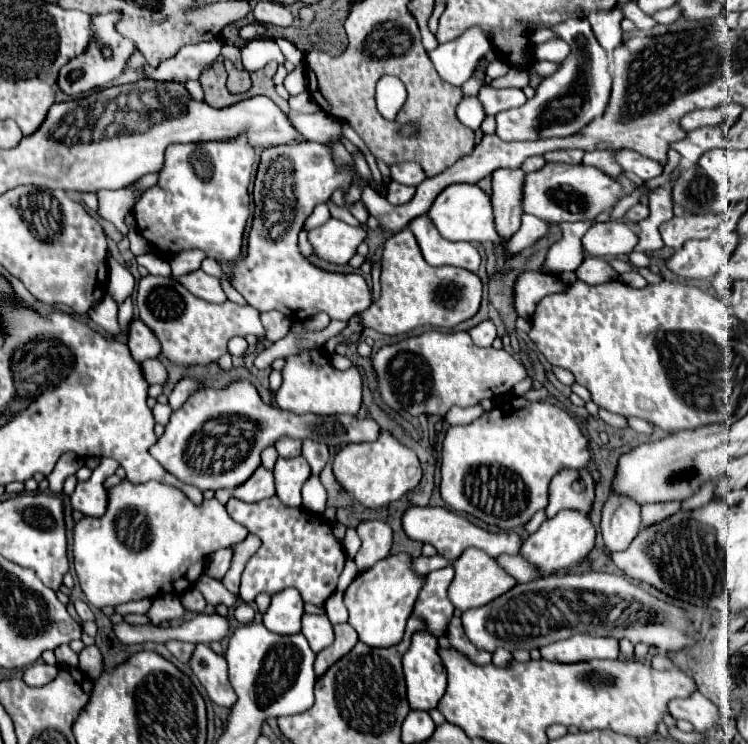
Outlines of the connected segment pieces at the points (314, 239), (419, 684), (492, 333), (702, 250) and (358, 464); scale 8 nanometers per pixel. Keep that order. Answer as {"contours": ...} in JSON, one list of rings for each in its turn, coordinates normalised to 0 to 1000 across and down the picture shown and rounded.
{"contours":[[[[440,293],[440,298],[413,312],[413,325],[418,328],[421,341],[445,355],[464,355],[488,320],[491,306],[467,304],[451,293]]],[[[560,847],[549,855],[549,868],[539,882],[539,903],[544,917],[544,941],[552,954],[579,954],[584,952],[598,922],[595,892],[587,882],[587,863],[571,847]]],[[[651,430],[651,433],[643,433],[635,441],[630,441],[627,452],[632,454],[632,460],[638,465],[656,465],[659,457],[662,457],[662,452],[664,452],[664,444],[662,444],[662,435]]],[[[921,323],[892,349],[892,360],[910,374],[953,374],[975,344],[959,323]]],[[[509,581],[507,591],[501,591],[496,597],[464,597],[461,602],[456,602],[445,616],[445,637],[448,637],[451,648],[472,667],[472,672],[485,677],[488,683],[509,683],[509,680],[517,680],[517,677],[533,672],[539,664],[544,664],[547,659],[552,659],[560,651],[563,626],[560,626],[560,616],[552,605],[536,599],[520,581]]]]}

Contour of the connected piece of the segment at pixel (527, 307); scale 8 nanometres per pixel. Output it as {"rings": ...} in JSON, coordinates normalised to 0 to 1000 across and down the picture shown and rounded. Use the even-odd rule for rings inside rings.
{"rings":[[[699,366],[689,382],[689,411],[697,427],[710,427],[718,409],[731,398],[755,390],[758,384],[723,366]]]}

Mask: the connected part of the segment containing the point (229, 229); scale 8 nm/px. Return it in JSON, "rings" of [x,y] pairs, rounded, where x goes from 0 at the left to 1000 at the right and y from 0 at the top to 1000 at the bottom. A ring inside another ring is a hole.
{"rings":[[[328,180],[293,191],[287,188],[269,194],[226,196],[221,207],[221,226],[213,234],[213,245],[189,263],[178,282],[178,290],[183,296],[183,312],[207,331],[210,341],[221,347],[229,347],[242,336],[263,333],[285,349],[314,352],[322,344],[325,309],[333,293],[333,245],[341,218],[341,202]]]}

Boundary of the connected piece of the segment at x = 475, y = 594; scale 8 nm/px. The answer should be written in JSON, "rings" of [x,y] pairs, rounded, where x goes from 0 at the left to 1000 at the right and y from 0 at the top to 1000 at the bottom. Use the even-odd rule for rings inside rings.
{"rings":[[[638,737],[622,739],[622,742],[616,745],[616,750],[606,755],[606,763],[608,763],[608,780],[606,780],[603,788],[600,788],[600,804],[603,804],[606,815],[614,817],[616,823],[654,812],[656,806],[662,806],[662,804],[667,804],[670,798],[680,796],[680,793],[691,785],[691,780],[689,780],[686,774],[680,774],[680,772],[664,758],[662,750],[656,750],[654,745],[648,745],[646,739],[638,739]]]}

